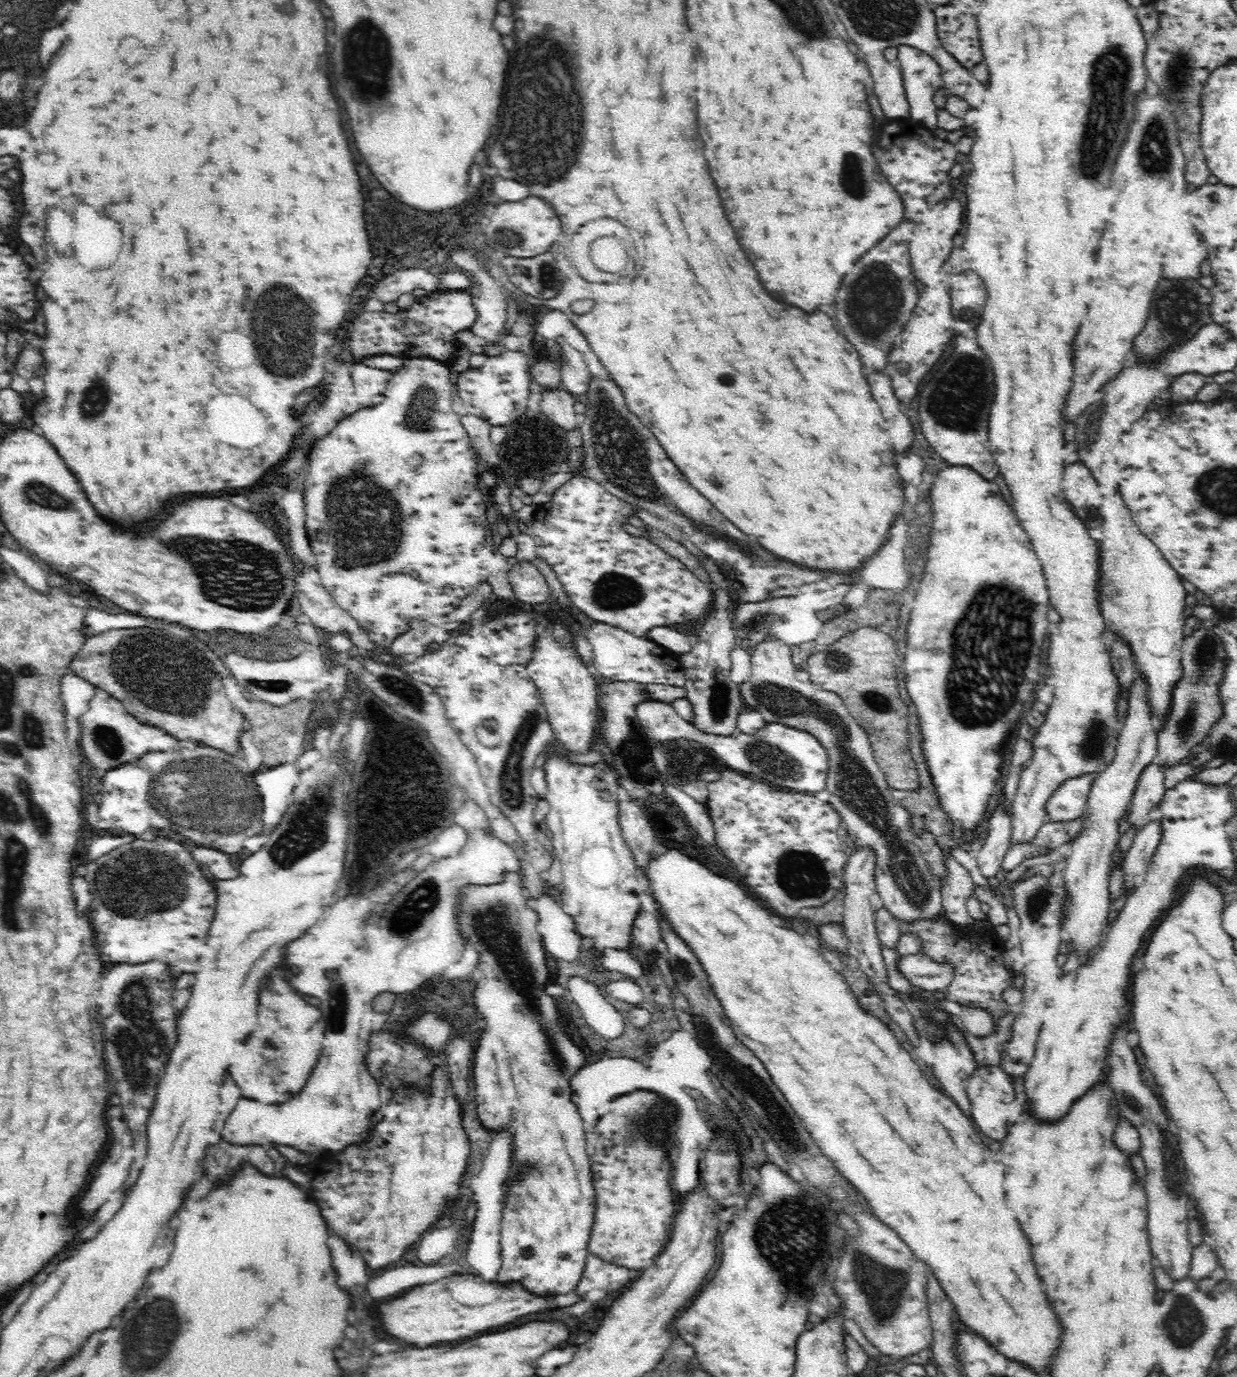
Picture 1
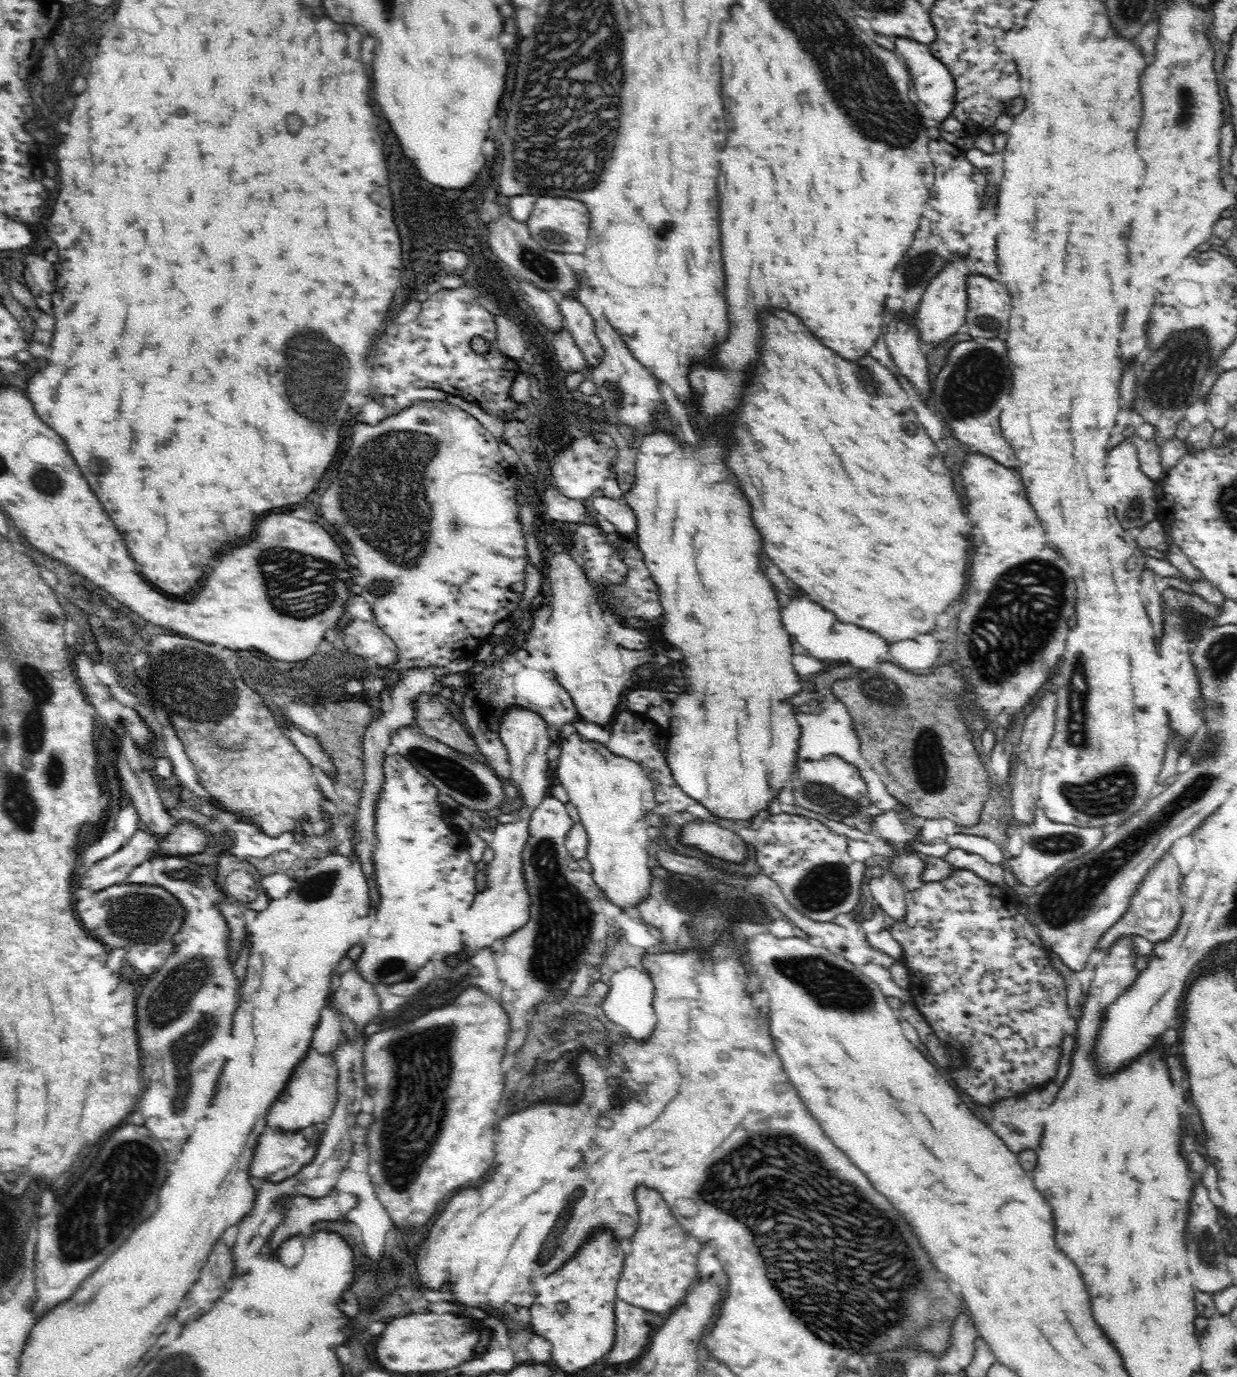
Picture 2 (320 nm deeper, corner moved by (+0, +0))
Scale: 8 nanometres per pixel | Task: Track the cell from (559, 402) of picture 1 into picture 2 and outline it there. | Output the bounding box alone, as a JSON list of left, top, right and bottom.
[552,328,588,372]

